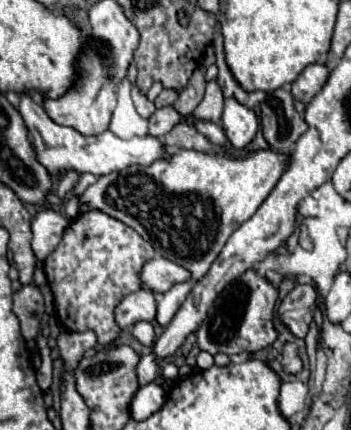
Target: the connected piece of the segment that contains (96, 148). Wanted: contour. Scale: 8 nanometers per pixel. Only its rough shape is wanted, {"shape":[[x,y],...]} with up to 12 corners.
{"shape":[[25,92],[19,112],[39,162],[95,176],[171,154],[153,136],[81,136]]}

